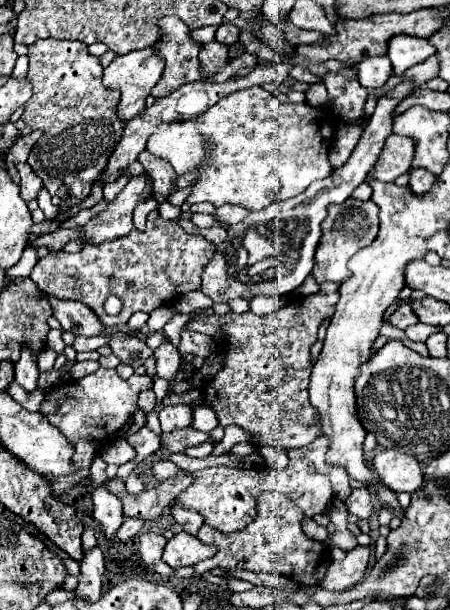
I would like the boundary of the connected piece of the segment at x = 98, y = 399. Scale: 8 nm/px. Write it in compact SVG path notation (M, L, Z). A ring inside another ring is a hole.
M98 368L90 376L84 376L80 380L64 380L46 392L46 398L40 406L40 414L48 416L48 420L52 420L52 426L56 426L62 434L66 434L68 442L74 446L72 464L76 468L76 472L68 476L52 476L52 474L44 476L52 486L54 498L62 498L66 490L82 484L90 476L92 460L102 452L102 448L108 442L120 438L120 430L126 426L128 418L138 408L138 394L150 388L152 388L152 378L148 374L144 376L134 374L128 380L122 380L114 370Z

